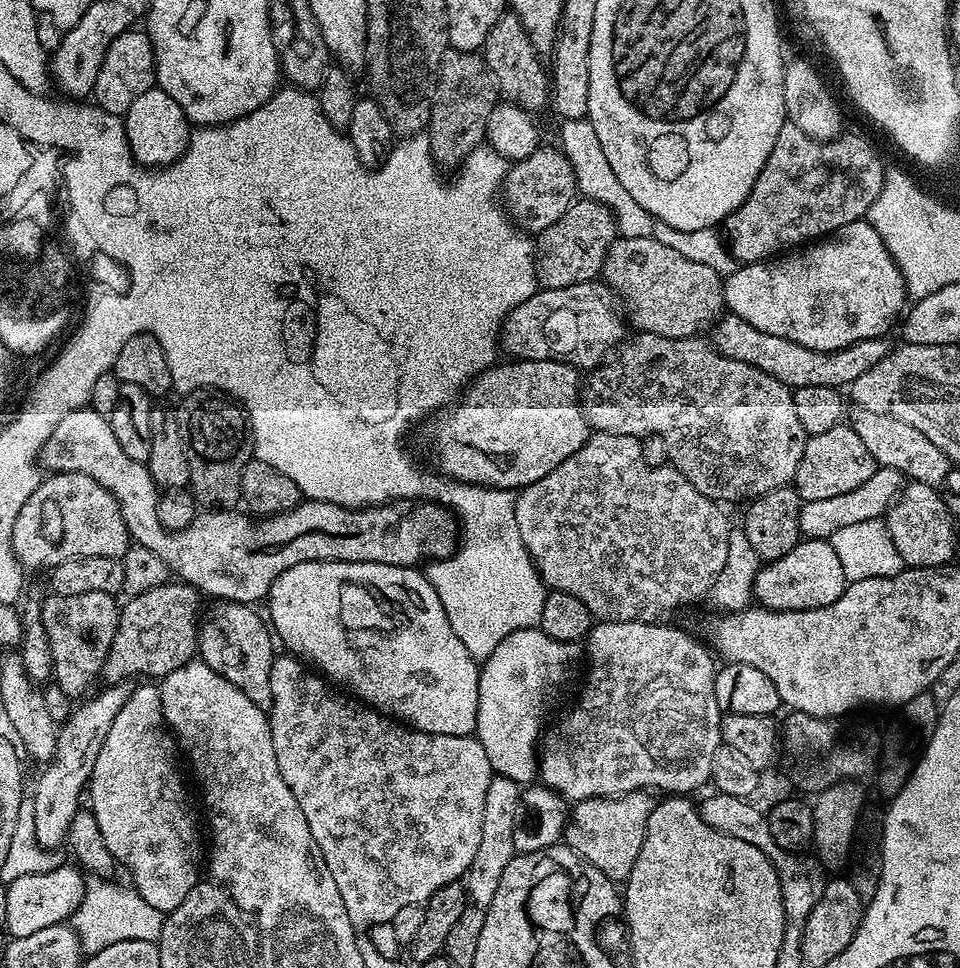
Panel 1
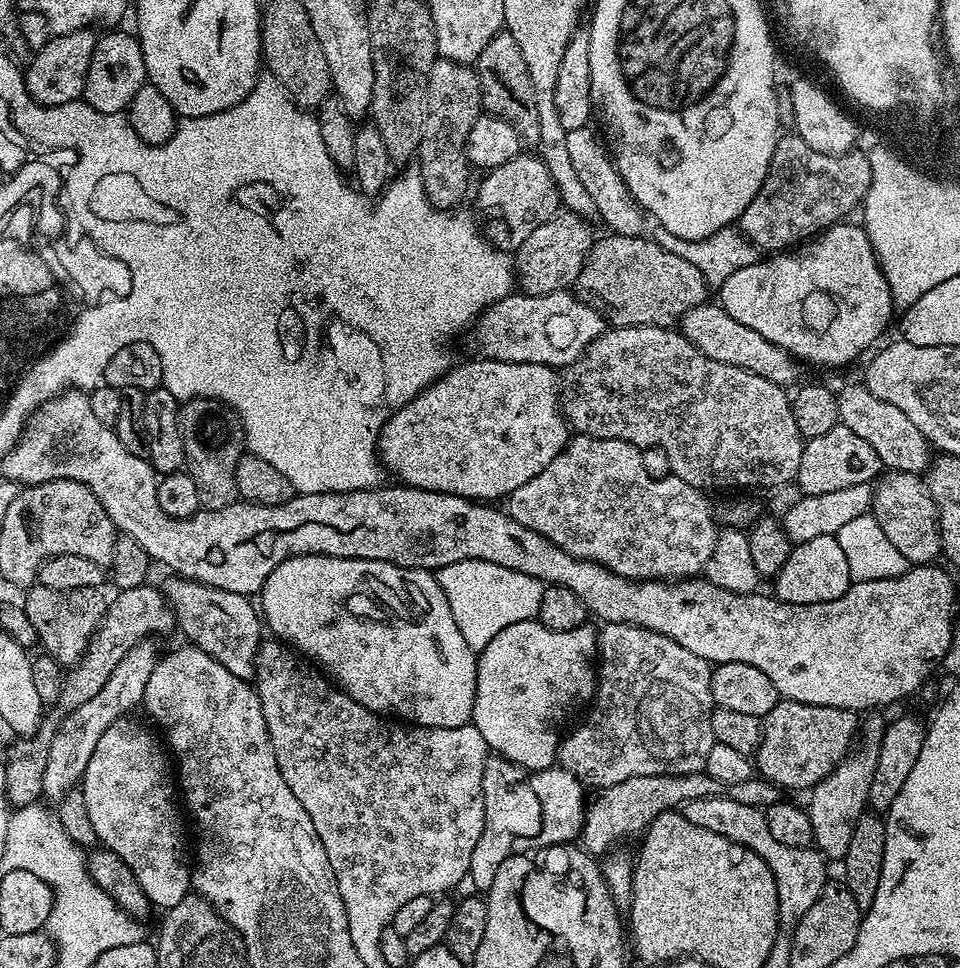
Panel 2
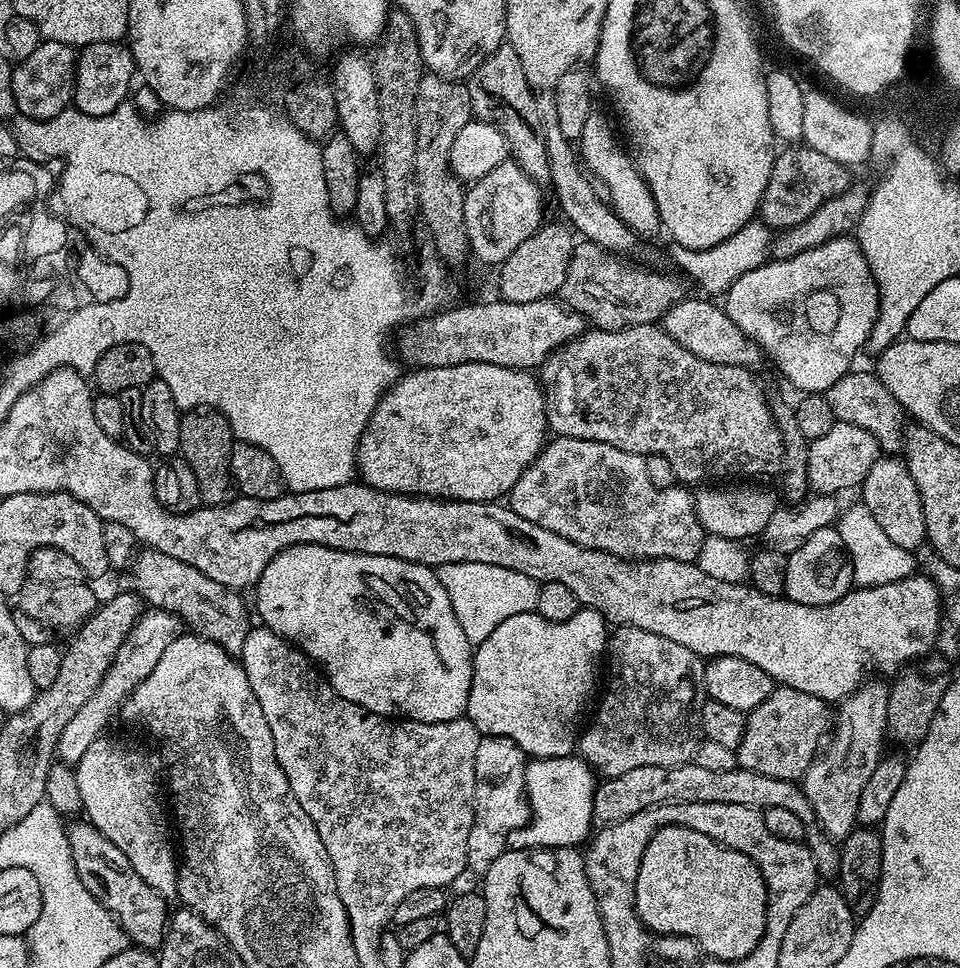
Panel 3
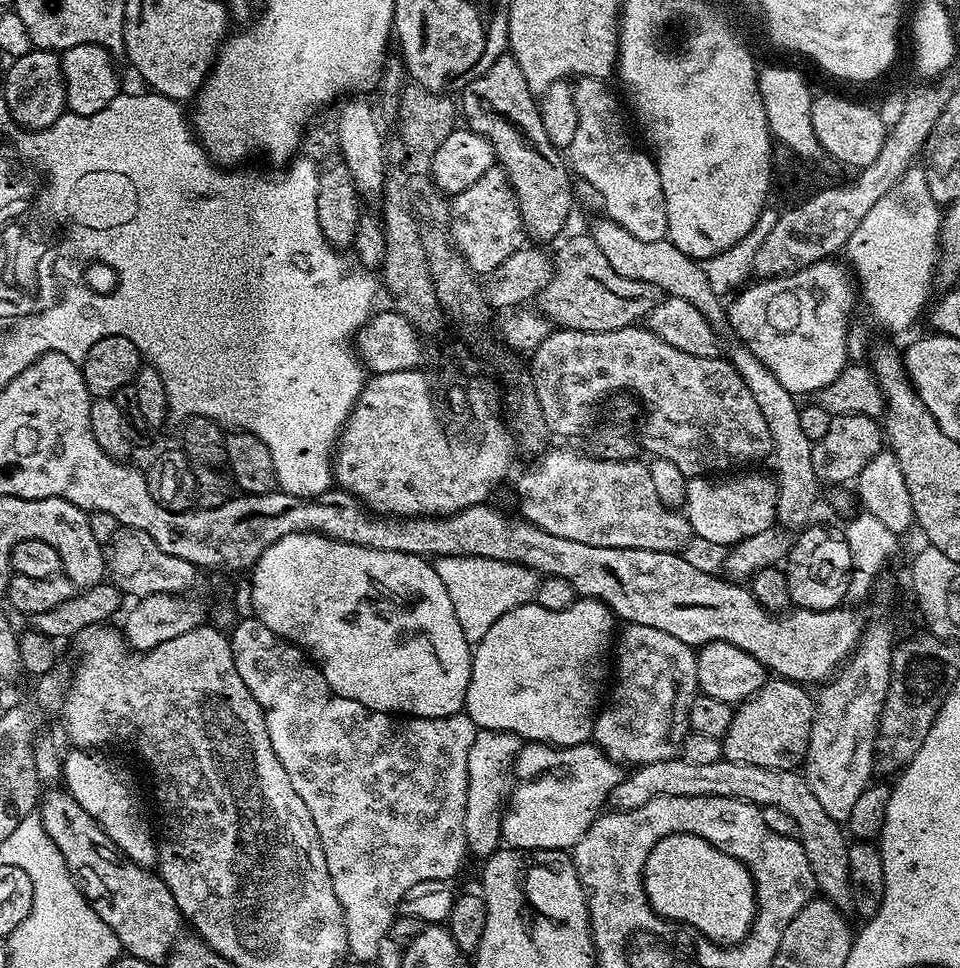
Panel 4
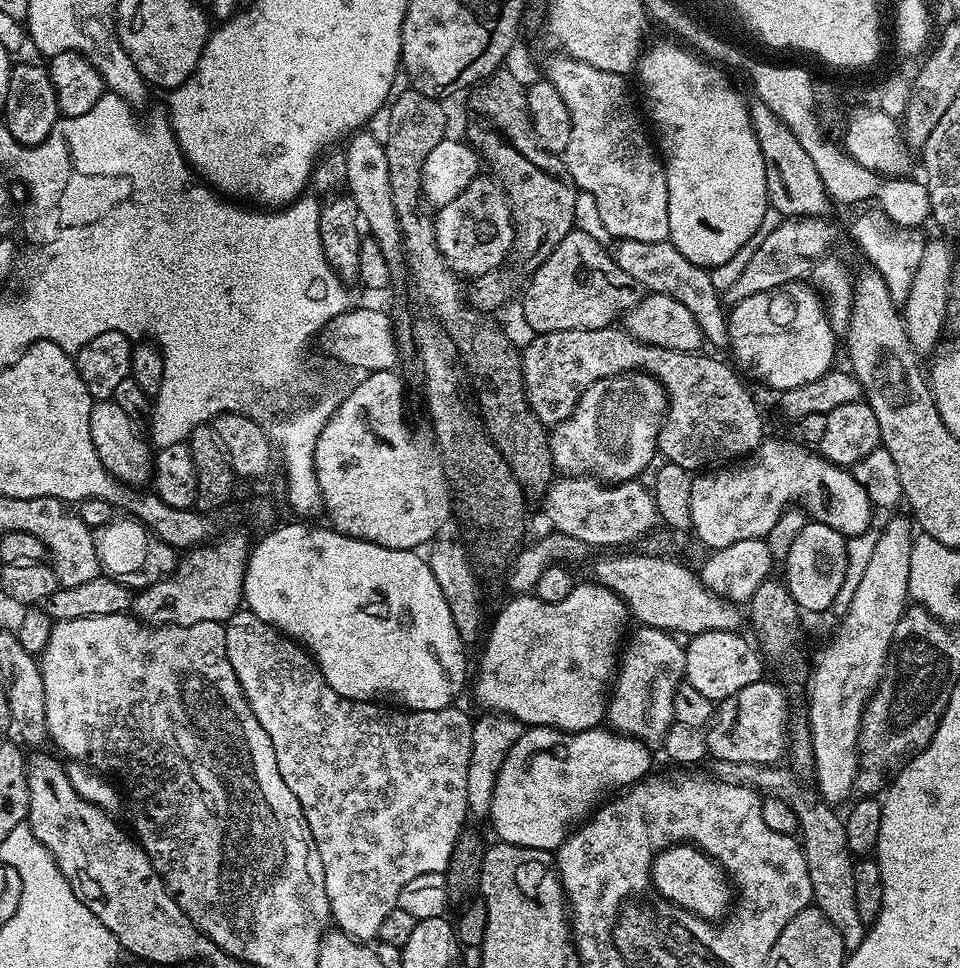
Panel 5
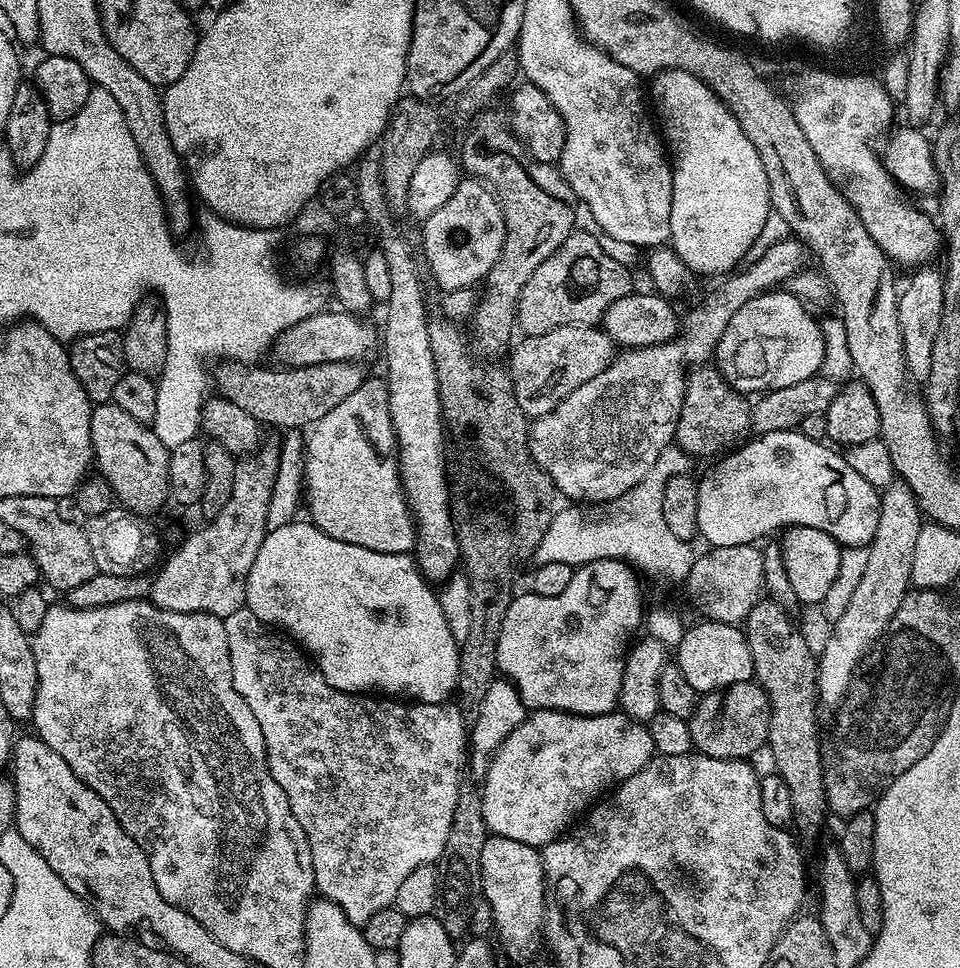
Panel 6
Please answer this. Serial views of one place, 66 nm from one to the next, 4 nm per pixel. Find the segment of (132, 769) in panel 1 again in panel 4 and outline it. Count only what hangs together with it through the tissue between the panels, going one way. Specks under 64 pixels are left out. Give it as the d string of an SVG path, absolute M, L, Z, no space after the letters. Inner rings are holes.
M72 750L69 756L63 757L64 774L63 787L102 826L102 830L116 844L116 848L135 864L151 869L158 860L158 840L152 837L152 828L144 817L144 808L136 797L134 789L128 785L128 780L107 760L100 750Z

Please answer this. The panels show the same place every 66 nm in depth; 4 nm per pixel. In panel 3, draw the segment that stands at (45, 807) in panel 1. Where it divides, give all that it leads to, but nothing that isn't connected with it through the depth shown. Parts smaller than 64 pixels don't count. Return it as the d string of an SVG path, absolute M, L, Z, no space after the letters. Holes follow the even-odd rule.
M163 608L141 611L140 617L136 619L136 625L130 630L130 634L126 634L98 690L94 690L86 706L82 706L82 710L78 710L74 718L70 718L66 730L62 730L56 743L56 756L59 763L74 766L82 758L82 754L86 754L90 742L101 739L105 735L104 727L111 722L112 715L122 708L128 697L132 695L132 691L146 678L146 674L150 674L154 666L158 666L158 658L162 658L162 650L166 650L166 646L170 646L170 642L174 642L181 634L182 621L179 616L174 616Z

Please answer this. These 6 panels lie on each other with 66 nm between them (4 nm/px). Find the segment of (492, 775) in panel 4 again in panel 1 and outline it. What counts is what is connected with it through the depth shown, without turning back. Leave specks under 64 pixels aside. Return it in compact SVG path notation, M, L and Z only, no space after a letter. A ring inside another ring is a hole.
M493 775L490 790L486 792L486 810L482 810L482 842L466 873L466 891L473 905L487 910L490 902L494 902L498 878L502 878L502 870L510 866L513 856L518 852L516 823L520 820L520 812L522 813L522 785L505 776Z

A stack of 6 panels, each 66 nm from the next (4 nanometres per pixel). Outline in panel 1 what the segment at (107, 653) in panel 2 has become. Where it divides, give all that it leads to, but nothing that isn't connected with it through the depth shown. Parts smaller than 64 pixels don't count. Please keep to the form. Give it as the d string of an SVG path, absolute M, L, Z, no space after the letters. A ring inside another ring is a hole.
M169 582L131 597L128 605L120 608L118 630L104 663L103 679L118 684L131 681L131 676L163 678L193 659L198 652L196 611L200 600L201 593L183 582Z

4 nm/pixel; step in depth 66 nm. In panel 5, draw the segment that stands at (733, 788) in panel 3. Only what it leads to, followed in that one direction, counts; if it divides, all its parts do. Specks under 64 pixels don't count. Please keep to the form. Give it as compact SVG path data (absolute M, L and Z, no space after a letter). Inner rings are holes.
M715 761L715 779L728 784L746 784L763 793L764 796L782 798L794 810L800 823L799 835L806 858L806 870L810 870L810 886L815 907L830 918L834 930L841 935L845 949L857 948L864 940L866 925L858 918L858 905L854 899L854 857L848 849L846 830L841 813L833 805L821 800L820 793L808 788L803 779L788 766L769 766L767 764L743 764L742 762Z

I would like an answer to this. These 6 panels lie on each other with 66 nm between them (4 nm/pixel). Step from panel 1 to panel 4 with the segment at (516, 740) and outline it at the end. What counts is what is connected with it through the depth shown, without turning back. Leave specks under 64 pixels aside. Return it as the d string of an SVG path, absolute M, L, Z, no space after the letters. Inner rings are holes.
M577 598L566 610L546 610L546 606L535 602L529 602L502 614L490 630L475 645L472 653L472 673L470 674L470 686L466 690L466 702L464 712L476 723L477 729L485 732L512 732L519 736L521 741L534 744L554 744L557 748L587 744L592 740L592 731L596 725L597 715L602 707L602 696L600 691L604 688L604 679L610 676L610 653L614 648L614 633L617 631L617 617L613 616L611 610L600 600Z

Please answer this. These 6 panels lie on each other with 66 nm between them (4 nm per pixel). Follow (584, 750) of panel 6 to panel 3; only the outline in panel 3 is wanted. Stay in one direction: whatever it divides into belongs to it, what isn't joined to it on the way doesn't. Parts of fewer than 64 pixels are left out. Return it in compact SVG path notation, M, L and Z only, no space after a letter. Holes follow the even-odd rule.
M579 755L529 759L524 770L524 794L528 798L530 819L523 828L510 833L508 848L551 850L583 845L594 828L592 811L597 783L597 773Z

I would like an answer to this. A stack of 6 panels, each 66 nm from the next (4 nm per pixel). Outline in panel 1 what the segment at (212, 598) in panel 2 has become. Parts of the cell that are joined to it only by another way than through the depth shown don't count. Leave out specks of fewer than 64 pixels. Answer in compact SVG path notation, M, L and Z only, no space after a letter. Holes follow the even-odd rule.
M220 602L215 606L212 617L198 628L199 659L210 666L210 670L222 674L222 678L234 682L250 702L265 710L271 709L270 666L274 659L274 636L265 617L261 613L260 617L255 607L246 604Z

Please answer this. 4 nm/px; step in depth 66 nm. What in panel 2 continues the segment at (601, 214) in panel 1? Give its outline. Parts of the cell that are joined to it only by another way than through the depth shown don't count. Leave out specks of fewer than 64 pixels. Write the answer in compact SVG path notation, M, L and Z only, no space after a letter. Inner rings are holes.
M564 210L542 222L514 253L514 280L526 296L554 294L571 289L582 274L582 266L592 250L594 235L587 219Z

